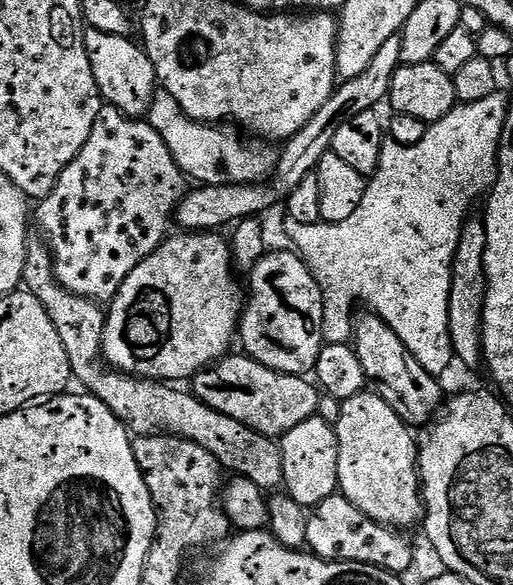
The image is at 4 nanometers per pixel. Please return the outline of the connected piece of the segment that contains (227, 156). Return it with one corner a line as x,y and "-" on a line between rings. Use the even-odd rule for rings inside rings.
157,91
152,99
146,122
158,130
162,142
174,154
174,162
183,170
185,177
197,185
226,186
227,184
259,184
267,181
280,160
279,151
271,143
256,142
251,148
232,126
213,126
199,120
191,120
174,102
168,92
-
224,128
224,129
223,129
-
233,128
233,129
232,129
-
273,148
273,149
272,149

